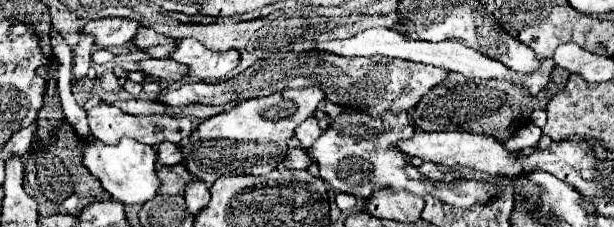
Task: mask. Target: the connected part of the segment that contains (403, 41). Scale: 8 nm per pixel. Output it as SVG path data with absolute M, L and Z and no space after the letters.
M370 28L364 30L352 38L346 40L330 40L330 42L320 42L314 44L314 50L318 52L330 52L330 54L338 54L338 56L374 56L374 54L382 54L382 56L390 56L390 58L402 58L402 60L410 60L410 62L422 62L422 64L430 64L430 66L440 66L446 68L450 72L460 72L466 78L474 80L474 78L506 78L514 84L522 84L524 88L528 88L534 96L546 86L546 82L550 80L550 72L554 62L546 60L536 72L526 74L526 76L518 76L516 72L510 72L504 64L498 64L496 60L490 60L488 56L482 56L480 52L448 40L448 42L424 42L424 40L412 40L406 34L388 30L388 28Z

